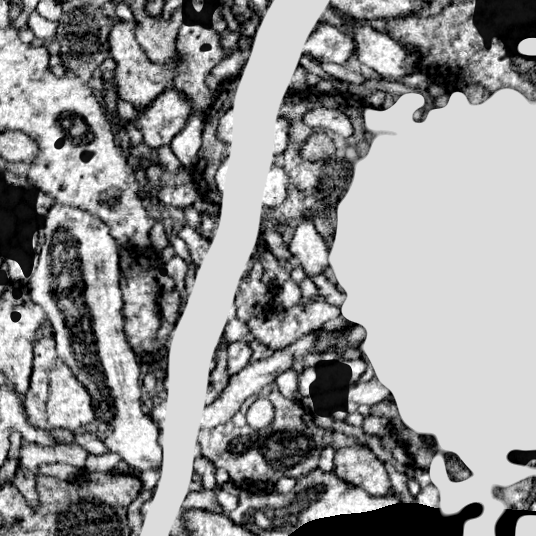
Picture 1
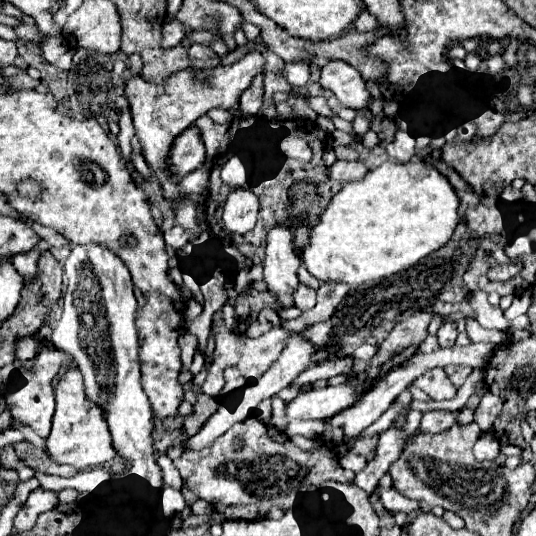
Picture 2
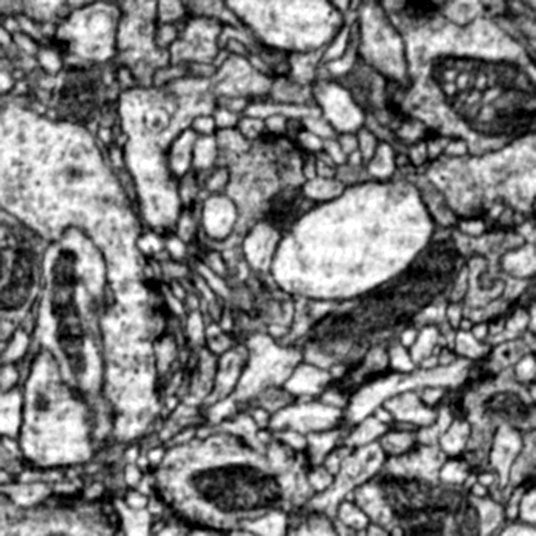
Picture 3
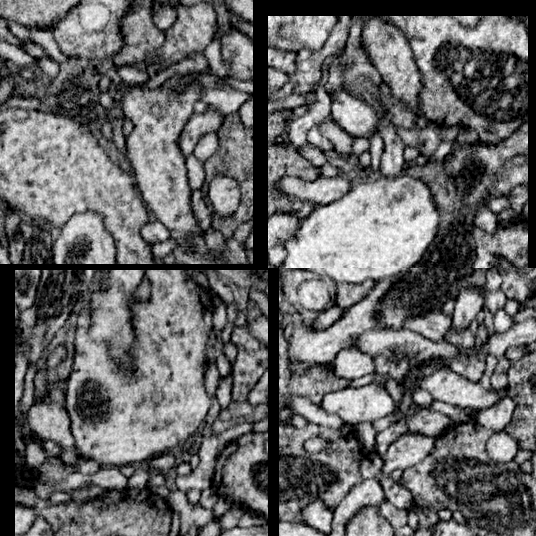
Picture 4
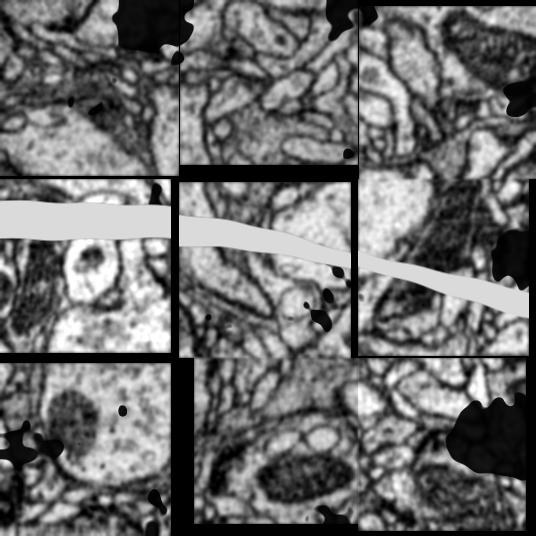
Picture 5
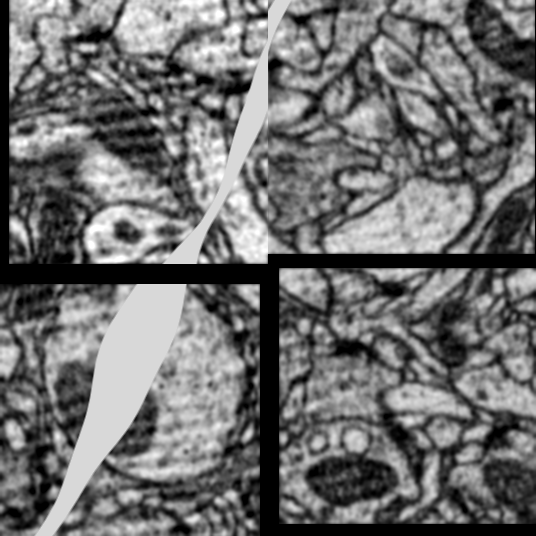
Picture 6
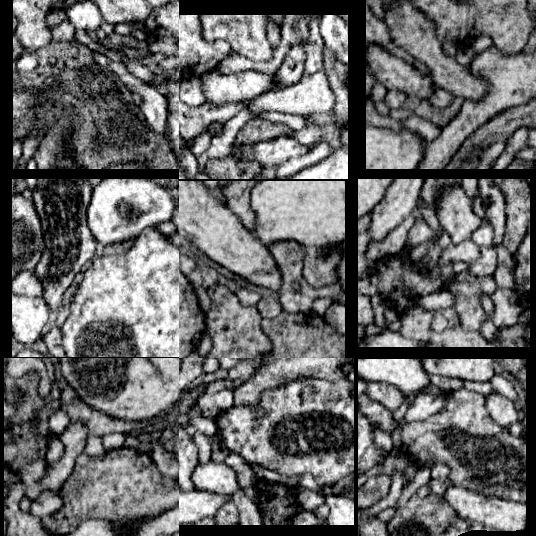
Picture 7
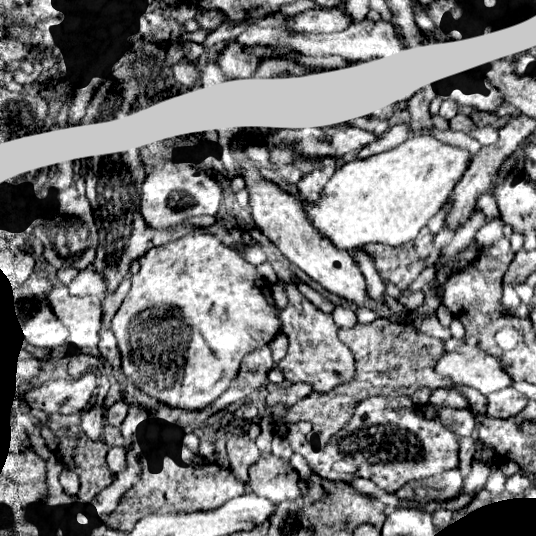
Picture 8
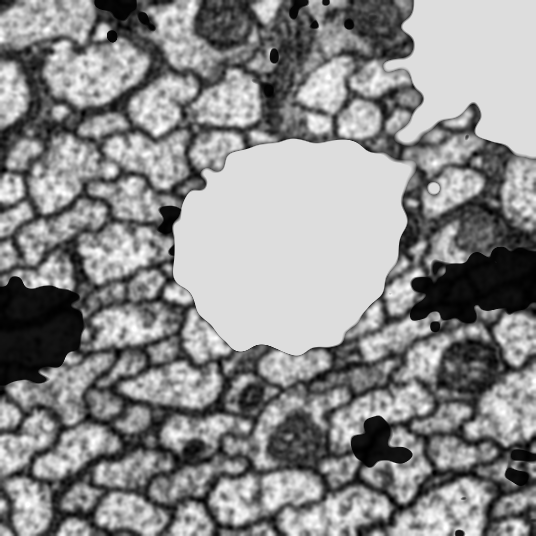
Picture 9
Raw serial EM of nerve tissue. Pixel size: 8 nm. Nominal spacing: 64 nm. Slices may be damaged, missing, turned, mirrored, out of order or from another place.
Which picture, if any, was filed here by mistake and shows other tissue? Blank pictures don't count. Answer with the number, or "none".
9

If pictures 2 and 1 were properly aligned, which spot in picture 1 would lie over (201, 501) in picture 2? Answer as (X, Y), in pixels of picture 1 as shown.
(220, 471)

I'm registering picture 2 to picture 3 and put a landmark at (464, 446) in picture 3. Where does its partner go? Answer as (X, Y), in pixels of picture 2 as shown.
(497, 422)

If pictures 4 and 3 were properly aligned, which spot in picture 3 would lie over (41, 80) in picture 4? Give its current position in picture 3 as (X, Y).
(43, 84)

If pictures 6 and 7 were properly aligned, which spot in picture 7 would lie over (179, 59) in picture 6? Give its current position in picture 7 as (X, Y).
(156, 24)

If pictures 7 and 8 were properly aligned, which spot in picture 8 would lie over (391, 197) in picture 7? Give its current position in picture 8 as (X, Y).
(457, 203)

